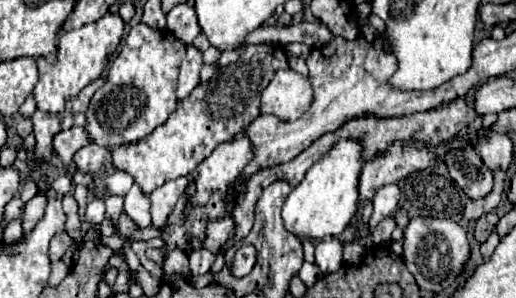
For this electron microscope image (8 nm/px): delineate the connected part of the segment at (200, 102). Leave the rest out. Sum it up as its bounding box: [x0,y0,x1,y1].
[112,44,288,194]

